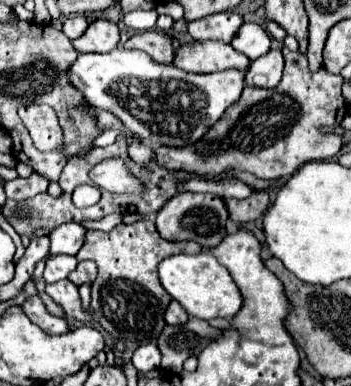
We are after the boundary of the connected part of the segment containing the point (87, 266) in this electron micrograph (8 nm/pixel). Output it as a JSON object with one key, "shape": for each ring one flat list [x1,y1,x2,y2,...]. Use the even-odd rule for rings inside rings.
{"shape":[[81,260,81,262,77,264,77,268,69,274,69,280,75,282,77,286,81,286,81,284,85,284,85,282,93,282,95,276,97,276,95,264,93,264,91,260]]}

